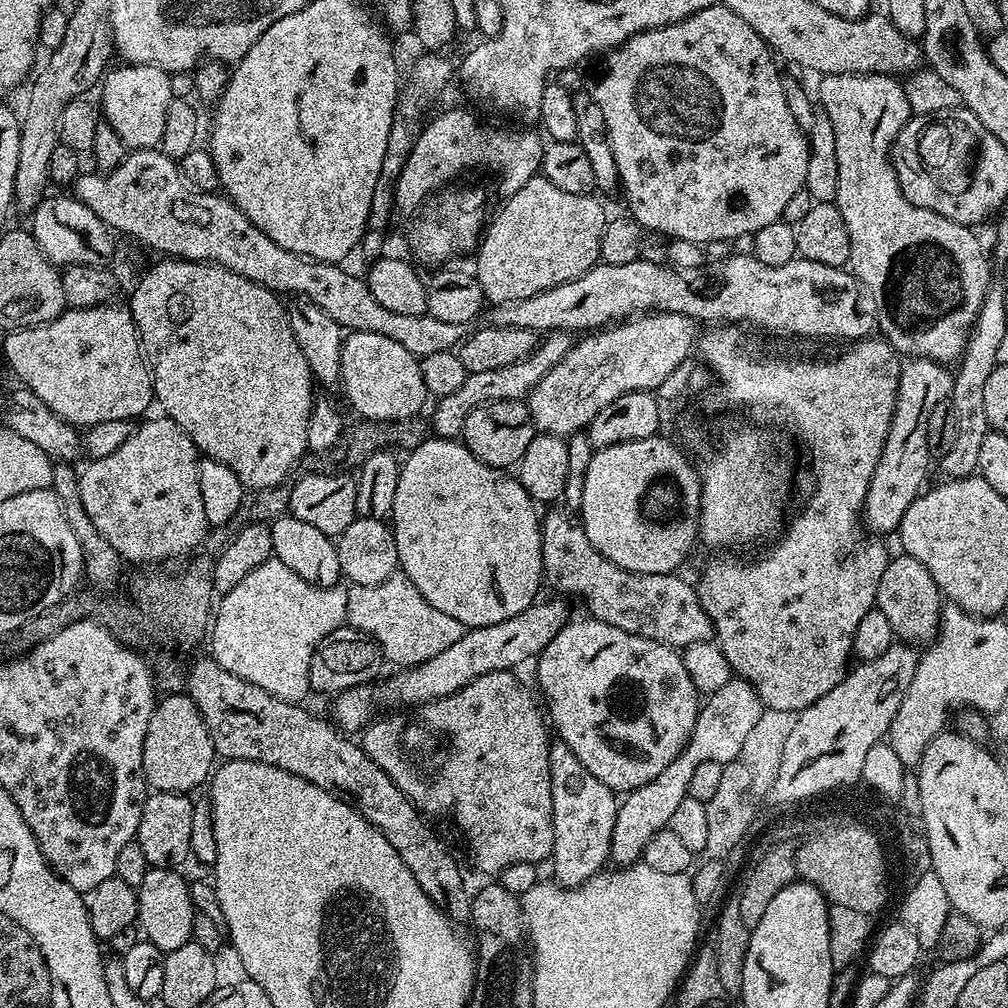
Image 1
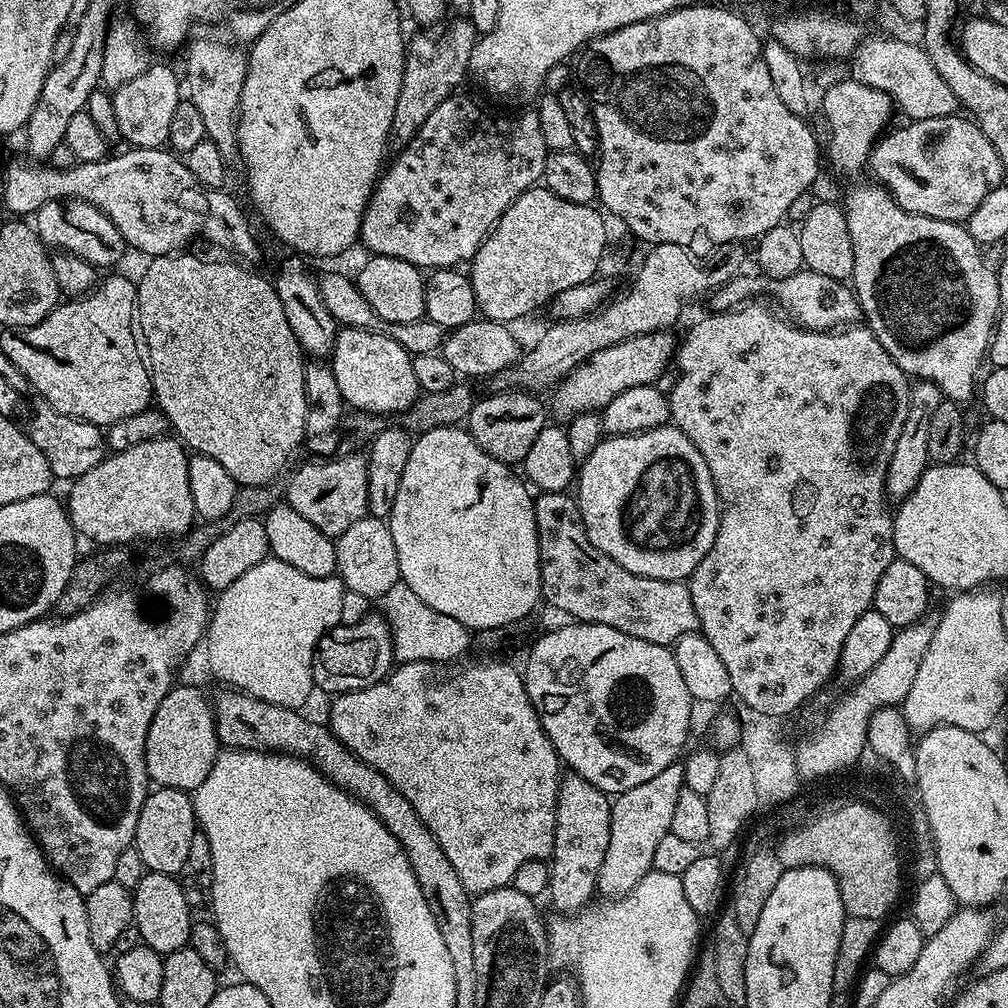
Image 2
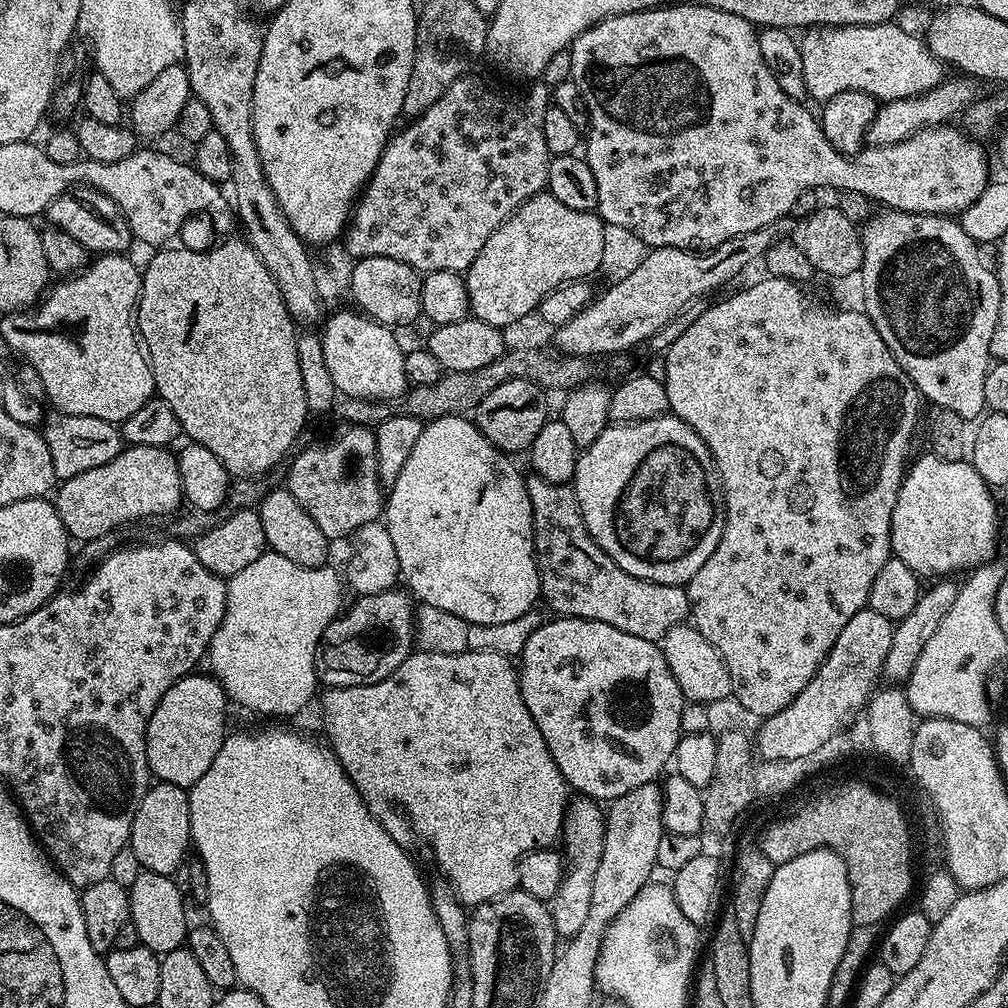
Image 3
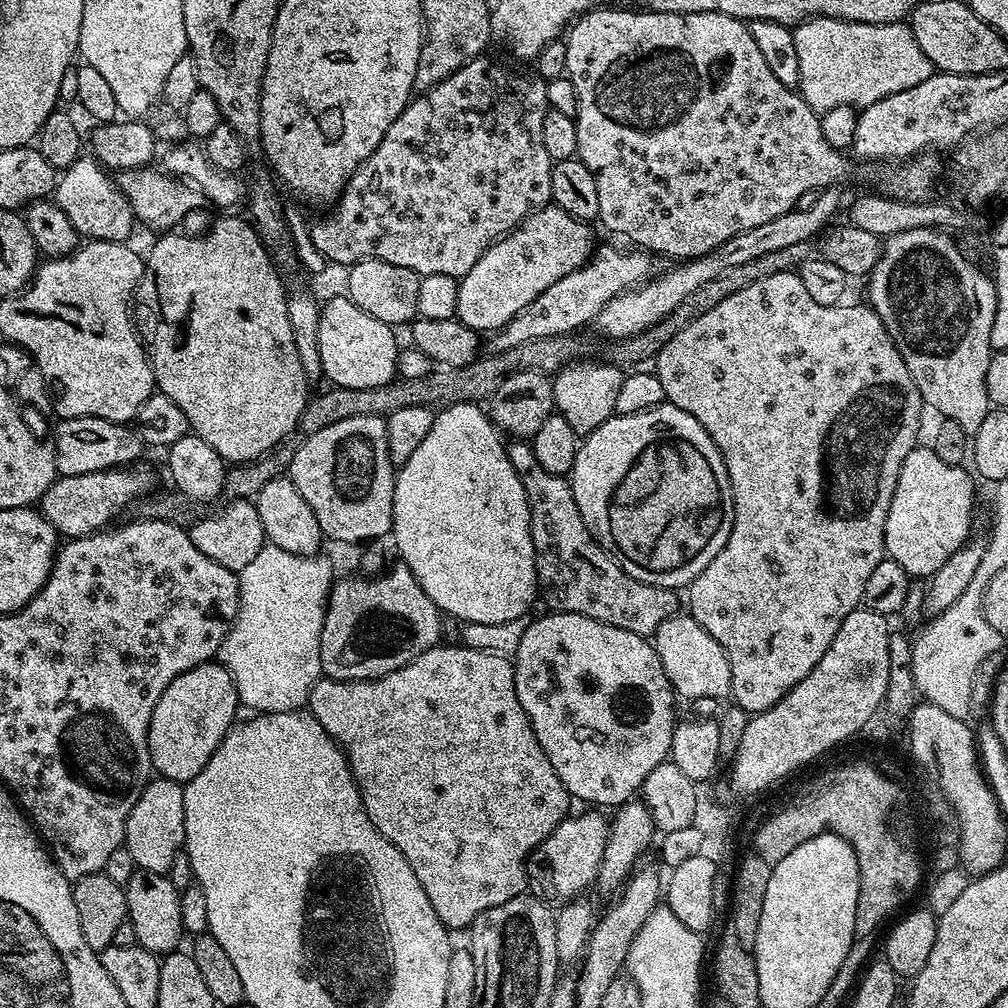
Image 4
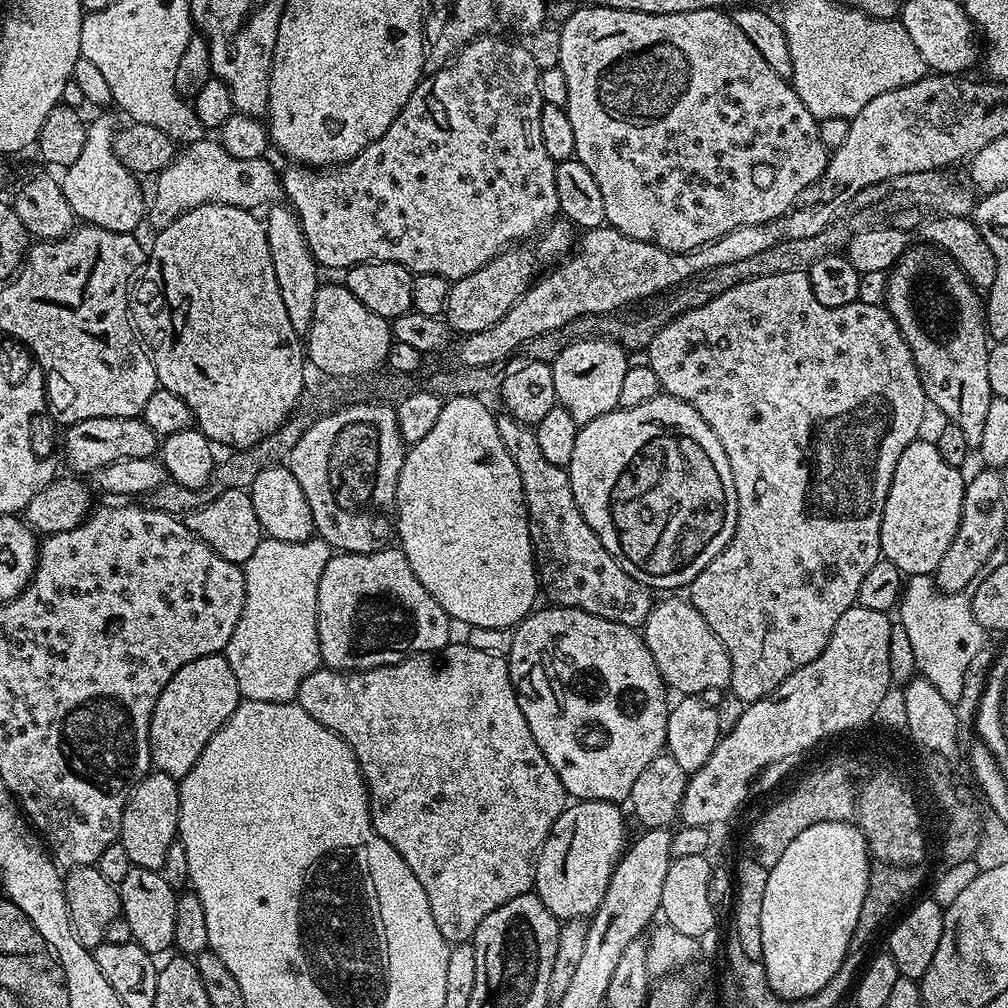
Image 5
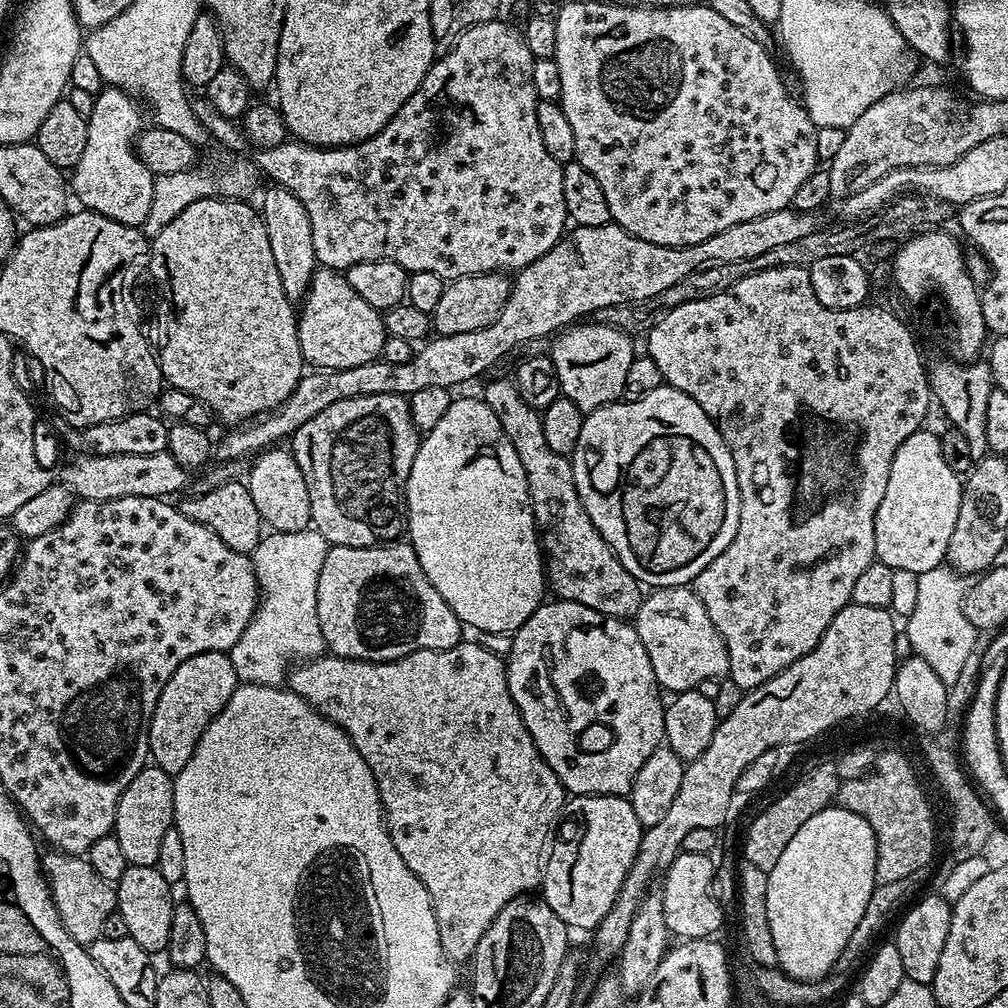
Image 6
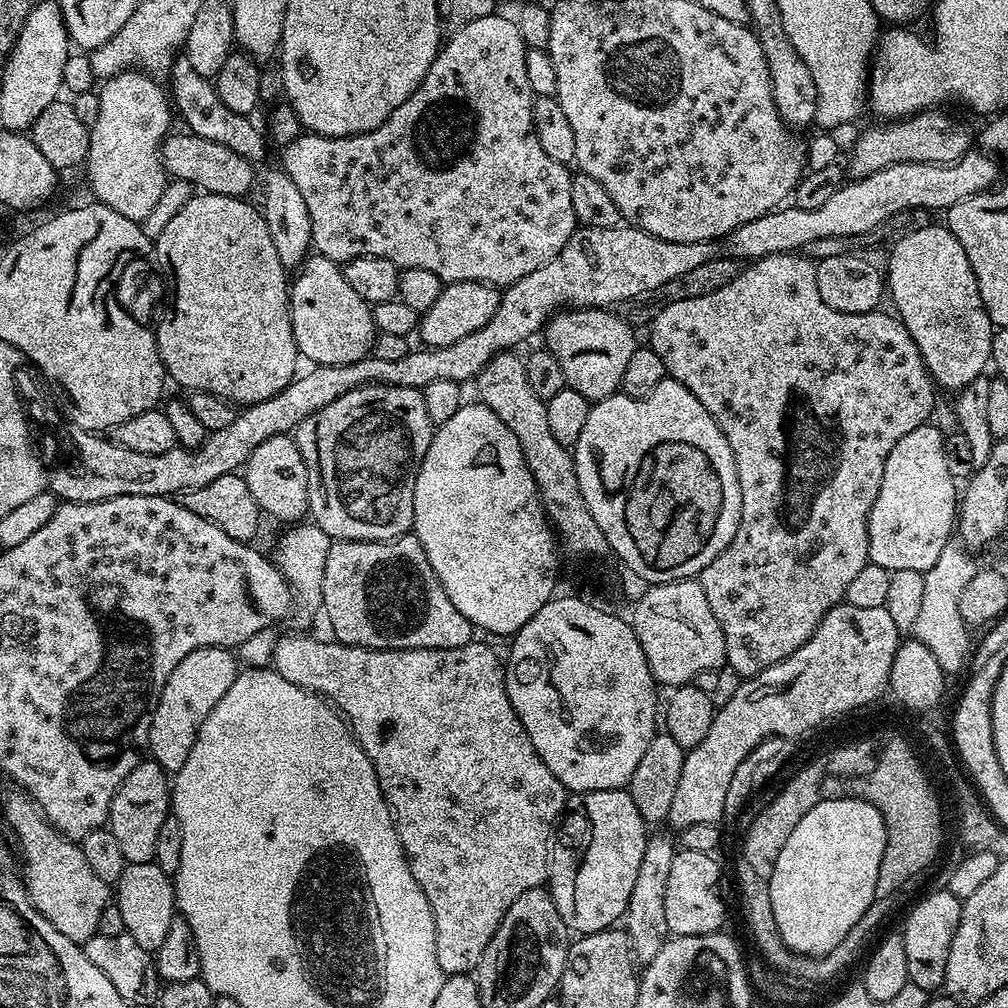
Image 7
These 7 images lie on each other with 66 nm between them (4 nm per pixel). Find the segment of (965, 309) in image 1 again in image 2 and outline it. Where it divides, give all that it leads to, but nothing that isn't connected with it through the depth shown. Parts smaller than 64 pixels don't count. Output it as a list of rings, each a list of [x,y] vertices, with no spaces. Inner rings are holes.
[[[847,79],[830,85],[824,92],[822,113],[828,120],[828,132],[832,136],[832,141],[826,144],[826,156],[832,159],[834,167],[844,172],[856,172],[859,168],[868,168],[872,147],[889,127],[888,119],[894,113],[894,103],[888,93],[863,84],[858,79]],[[871,183],[856,184],[850,190],[848,188],[842,200],[854,252],[854,266],[850,280],[854,285],[856,299],[860,301],[860,311],[866,321],[866,327],[876,335],[878,342],[882,342],[882,346],[886,346],[886,354],[890,354],[894,358],[894,362],[898,362],[898,366],[908,377],[917,378],[919,381],[929,380],[931,384],[937,384],[940,387],[941,397],[957,402],[965,402],[964,400],[971,398],[972,391],[975,388],[977,391],[978,377],[981,375],[980,363],[986,360],[989,355],[992,333],[1000,314],[1000,281],[997,273],[994,271],[993,265],[991,268],[984,261],[984,256],[980,253],[982,251],[981,245],[971,236],[963,223],[919,216],[913,212],[902,210],[902,206],[898,206],[898,202],[884,187],[883,183]]]

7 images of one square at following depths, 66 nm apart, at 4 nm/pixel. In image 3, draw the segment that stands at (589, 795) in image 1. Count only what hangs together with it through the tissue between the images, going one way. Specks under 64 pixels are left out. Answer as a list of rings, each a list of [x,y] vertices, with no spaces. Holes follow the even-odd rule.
[[[576,798],[568,805],[564,813],[562,829],[562,856],[566,861],[564,881],[550,901],[552,921],[556,927],[556,935],[560,938],[577,936],[586,926],[586,918],[590,918],[590,897],[594,891],[594,874],[598,871],[598,862],[602,862],[604,849],[605,809],[595,800]]]

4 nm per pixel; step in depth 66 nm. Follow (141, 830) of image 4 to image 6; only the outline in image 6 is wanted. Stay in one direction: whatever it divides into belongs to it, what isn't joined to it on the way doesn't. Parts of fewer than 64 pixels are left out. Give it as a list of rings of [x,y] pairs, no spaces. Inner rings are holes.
[[[145,766],[138,774],[134,774],[134,782],[122,790],[122,798],[116,811],[114,834],[120,843],[122,854],[126,854],[126,862],[134,866],[156,867],[158,849],[162,846],[162,838],[166,838],[166,830],[174,826],[174,786],[173,777],[166,770],[155,766]]]

